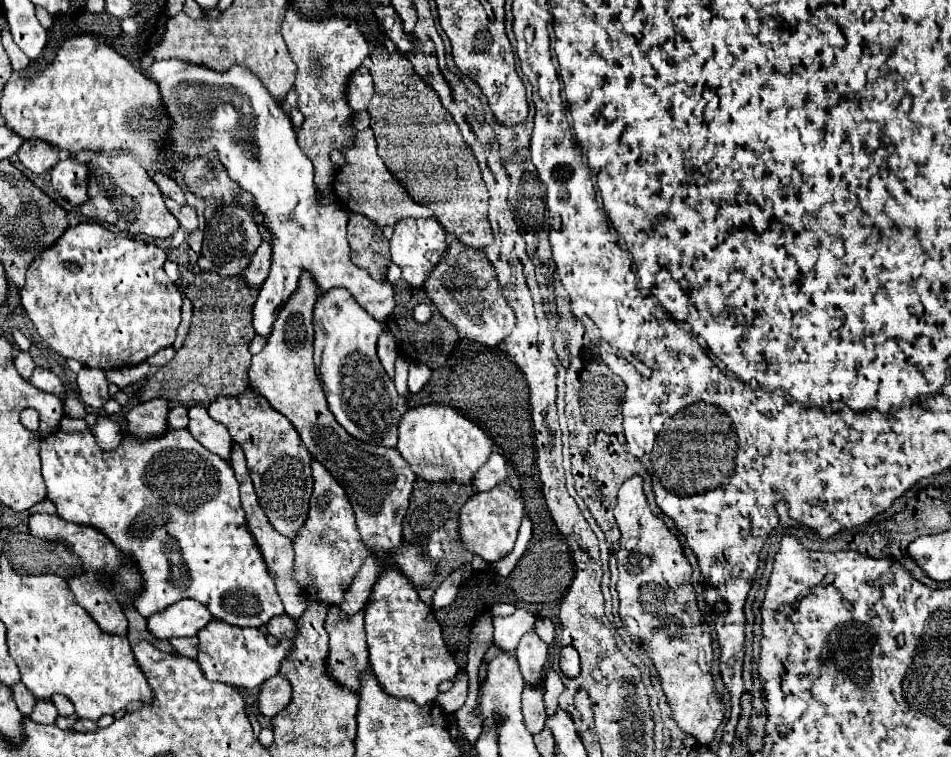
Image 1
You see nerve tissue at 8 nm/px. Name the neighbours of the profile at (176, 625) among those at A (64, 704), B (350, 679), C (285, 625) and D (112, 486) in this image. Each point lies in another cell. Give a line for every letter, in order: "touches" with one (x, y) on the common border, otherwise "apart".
A: apart
B: apart
C: apart
D: touches (181, 600)

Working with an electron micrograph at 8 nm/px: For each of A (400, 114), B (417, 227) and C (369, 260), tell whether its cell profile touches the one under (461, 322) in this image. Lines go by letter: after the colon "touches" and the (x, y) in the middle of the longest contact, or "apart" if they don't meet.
A: touches (465, 244)
B: touches (438, 263)
C: apart

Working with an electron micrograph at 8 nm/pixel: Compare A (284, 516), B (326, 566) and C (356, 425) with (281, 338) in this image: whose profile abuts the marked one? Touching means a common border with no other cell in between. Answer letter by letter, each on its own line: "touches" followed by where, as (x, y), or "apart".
A: touches (286, 418)
B: touches (348, 500)
C: touches (336, 419)

